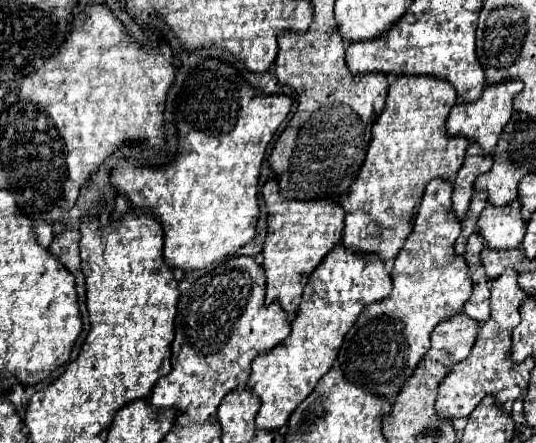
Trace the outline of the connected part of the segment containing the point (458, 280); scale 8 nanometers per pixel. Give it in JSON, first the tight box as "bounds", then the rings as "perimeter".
{"bounds":[338,179,472,405],"perimeter":[[[434,179],[426,187],[422,203],[414,219],[414,229],[408,235],[402,247],[402,253],[394,261],[392,293],[380,303],[374,303],[360,313],[358,321],[346,333],[340,353],[338,353],[338,367],[342,369],[346,379],[378,397],[384,397],[386,401],[390,401],[390,405],[398,397],[402,383],[406,383],[406,379],[414,373],[414,367],[422,361],[422,355],[426,355],[426,351],[430,349],[430,333],[434,331],[434,327],[440,321],[446,321],[452,315],[460,313],[472,291],[472,281],[466,273],[466,261],[464,257],[454,255],[454,241],[460,235],[460,221],[452,213],[450,195],[452,195],[450,181]]]}

